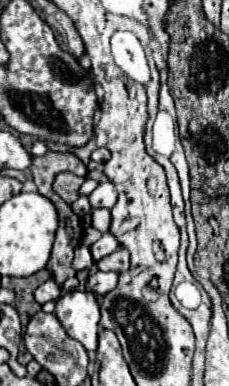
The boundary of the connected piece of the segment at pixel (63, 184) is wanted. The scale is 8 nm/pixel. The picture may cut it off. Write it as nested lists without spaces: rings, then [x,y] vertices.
[[[63,172],[55,178],[53,182],[53,190],[65,200],[65,202],[75,202],[79,198],[79,186],[85,182],[85,178],[79,178],[71,172]]]

